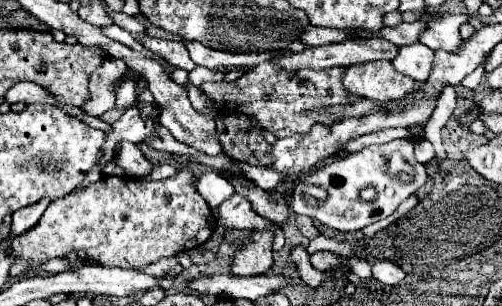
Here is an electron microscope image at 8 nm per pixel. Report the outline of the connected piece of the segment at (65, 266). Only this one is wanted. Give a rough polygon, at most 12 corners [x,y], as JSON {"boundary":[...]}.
{"boundary":[[66,258],[48,260],[38,268],[48,274],[72,270]]}

